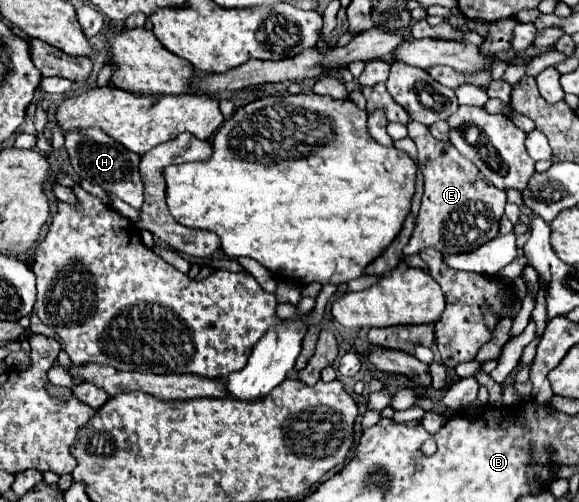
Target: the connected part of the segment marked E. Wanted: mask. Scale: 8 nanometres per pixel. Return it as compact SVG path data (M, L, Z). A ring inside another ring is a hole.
M409 121L407 129L409 137L417 145L417 159L419 169L425 177L425 189L415 231L403 253L415 255L417 251L427 247L433 247L443 255L467 253L497 237L499 221L505 213L507 203L505 191L489 185L479 173L479 169L469 159L465 159L451 143L439 143L437 139L433 139L429 127L417 121Z

